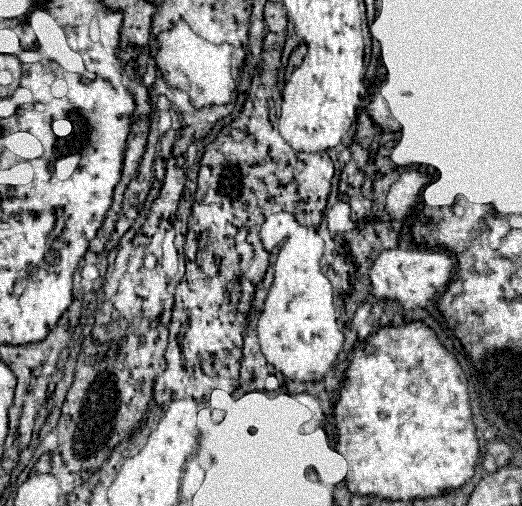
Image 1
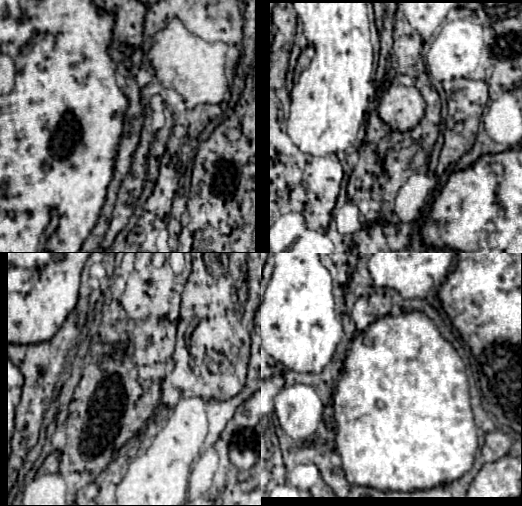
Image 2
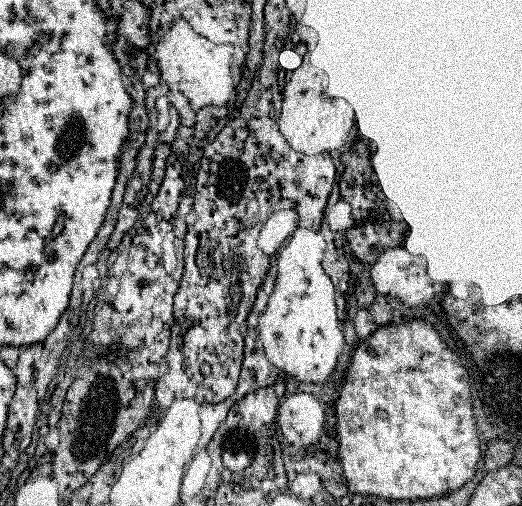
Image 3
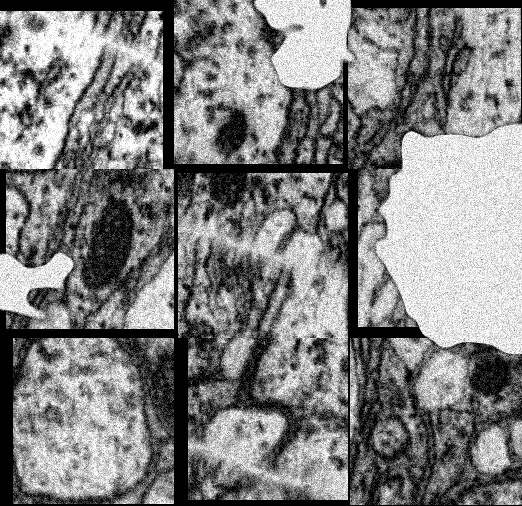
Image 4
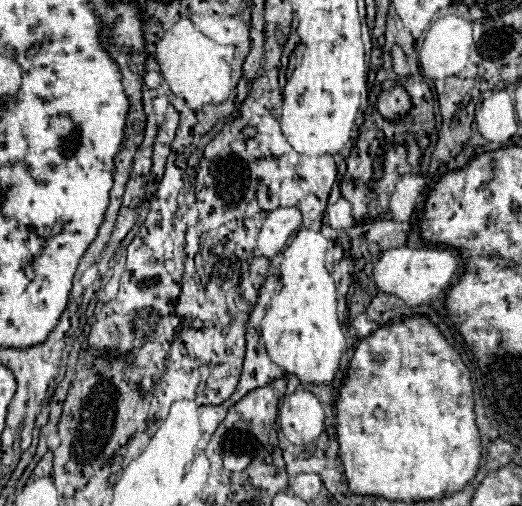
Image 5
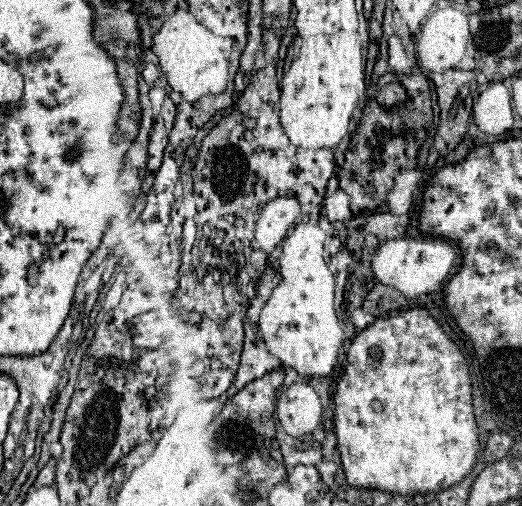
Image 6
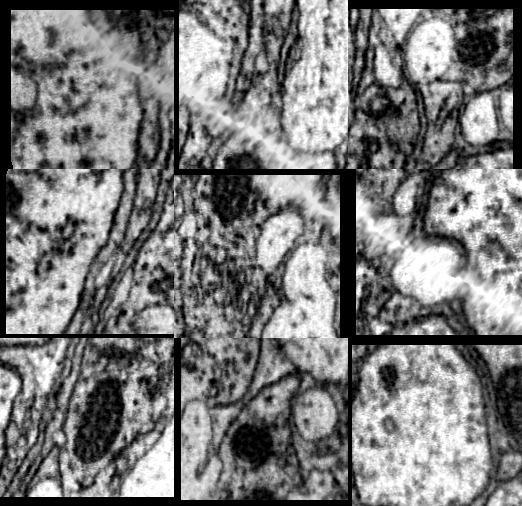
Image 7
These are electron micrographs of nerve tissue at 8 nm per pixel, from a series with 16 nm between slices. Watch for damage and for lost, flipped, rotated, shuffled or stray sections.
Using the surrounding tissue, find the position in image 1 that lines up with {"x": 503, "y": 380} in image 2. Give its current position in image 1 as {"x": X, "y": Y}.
{"x": 505, "y": 389}

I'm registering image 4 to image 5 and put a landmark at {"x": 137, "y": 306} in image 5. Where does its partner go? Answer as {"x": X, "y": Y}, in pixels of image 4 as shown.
{"x": 133, "y": 151}

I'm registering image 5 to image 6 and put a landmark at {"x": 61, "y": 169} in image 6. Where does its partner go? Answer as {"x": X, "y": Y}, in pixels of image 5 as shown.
{"x": 58, "y": 162}

